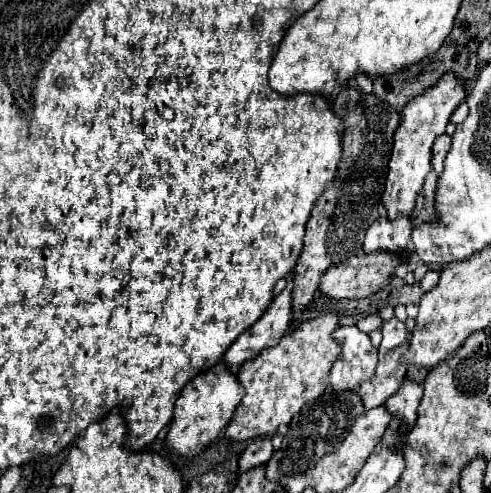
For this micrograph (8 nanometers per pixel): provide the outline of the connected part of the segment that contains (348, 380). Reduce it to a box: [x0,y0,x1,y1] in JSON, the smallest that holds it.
[329,325,377,395]

